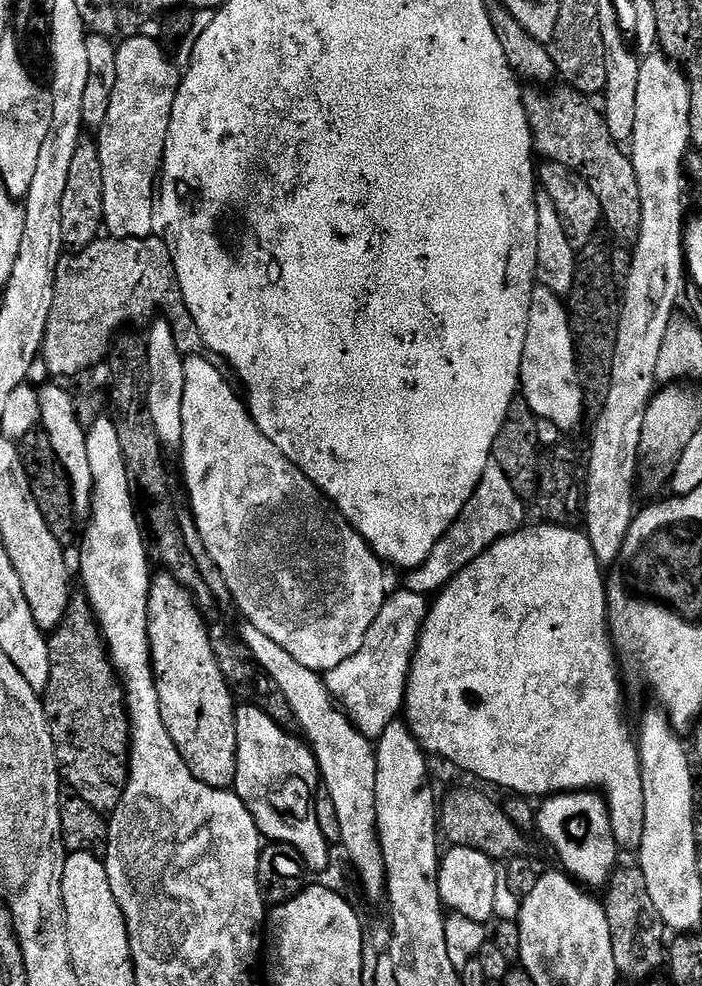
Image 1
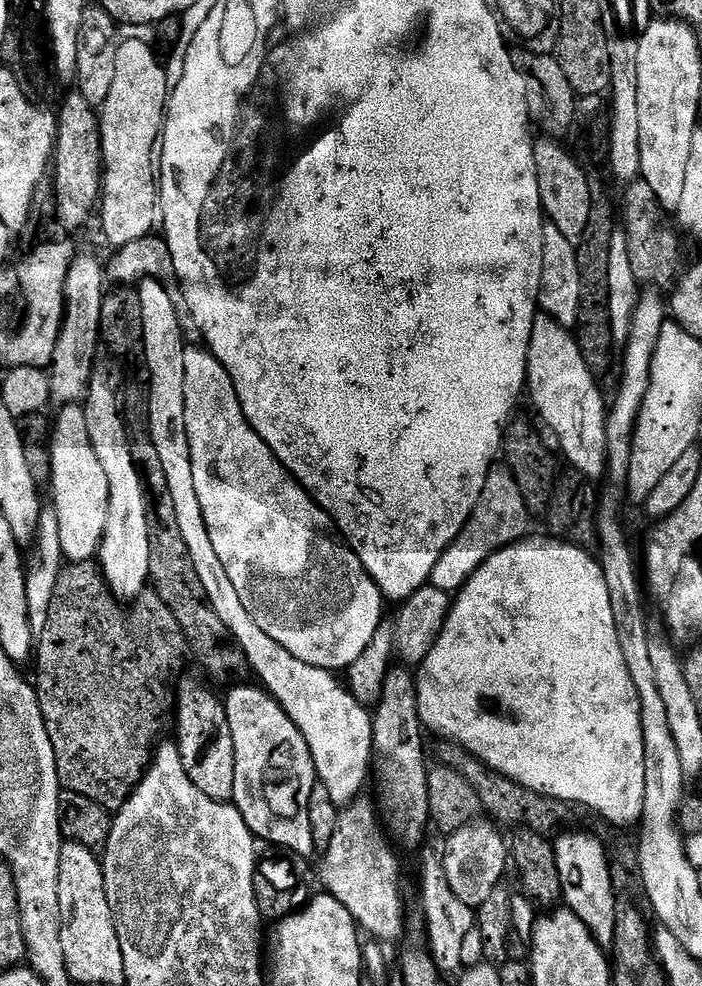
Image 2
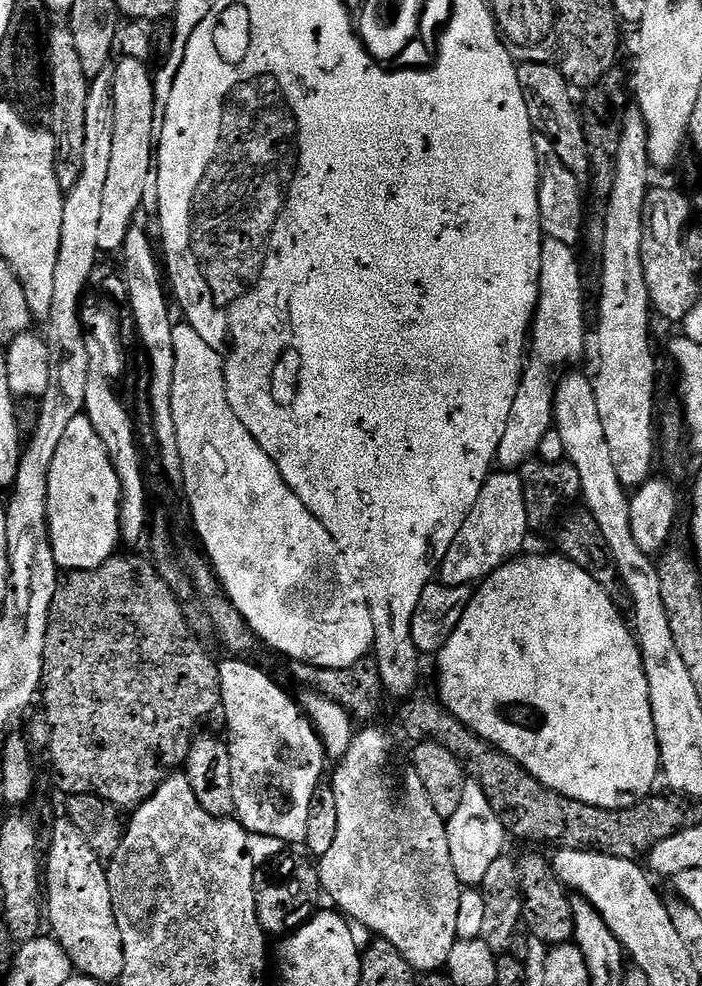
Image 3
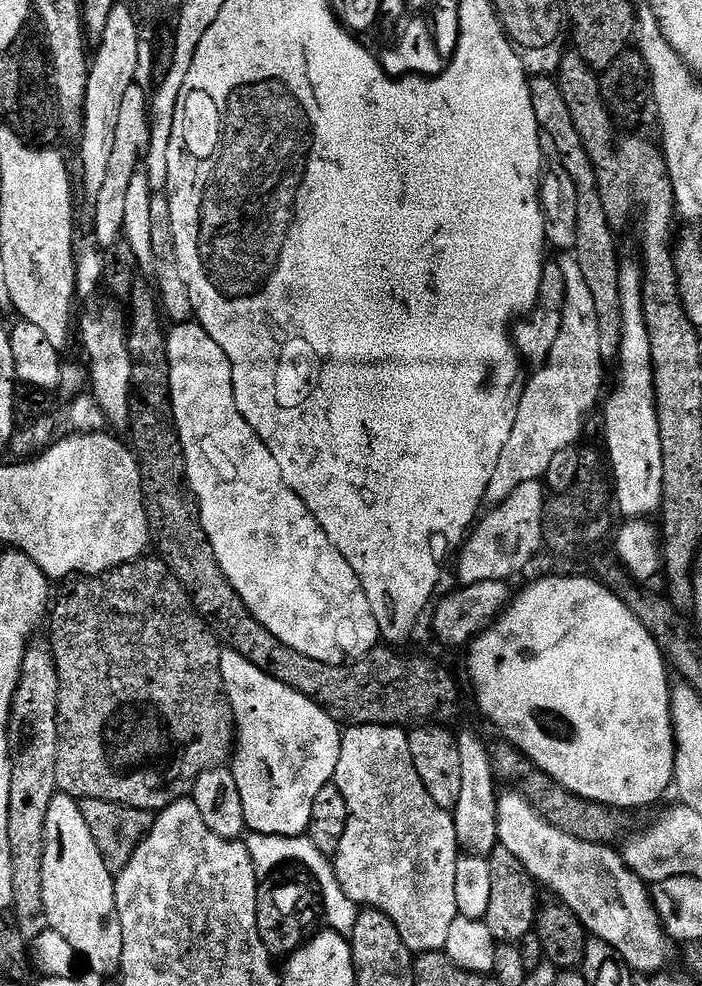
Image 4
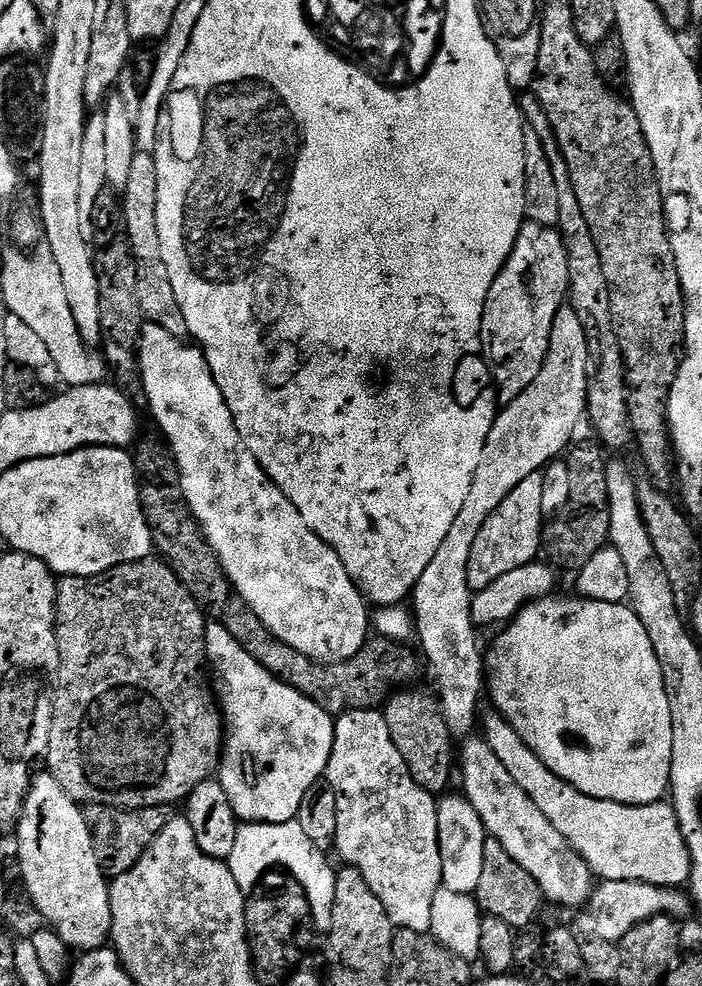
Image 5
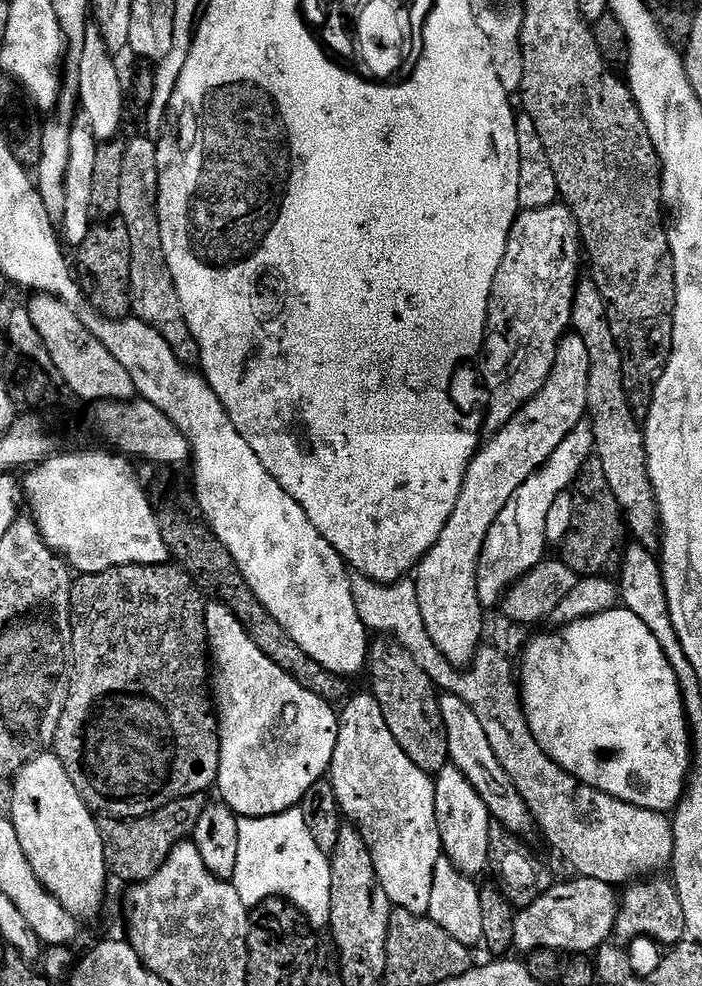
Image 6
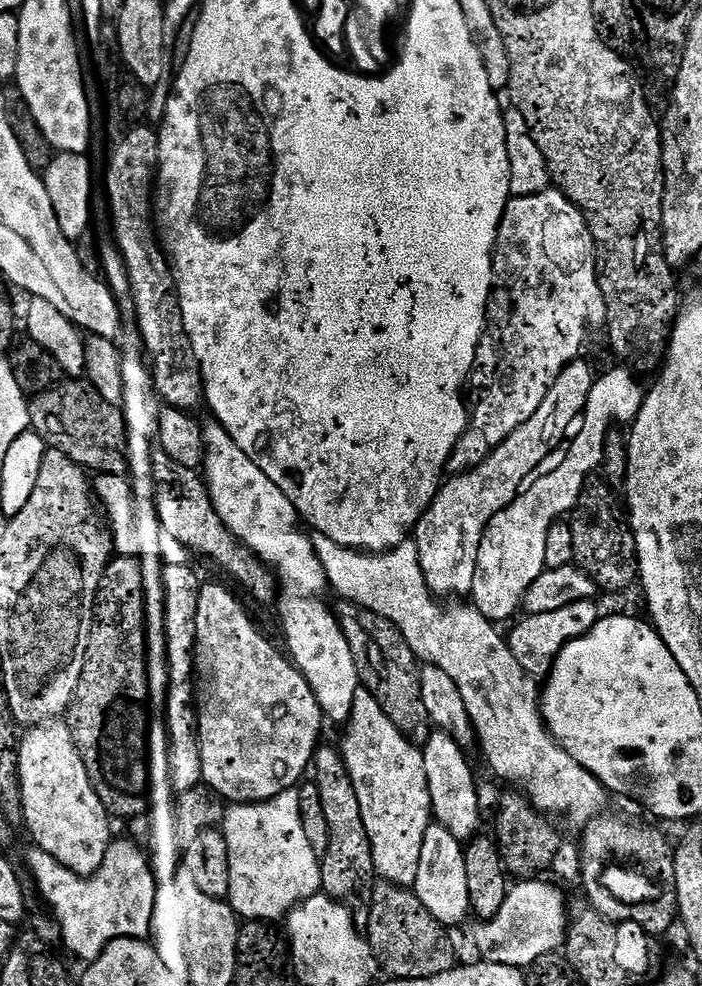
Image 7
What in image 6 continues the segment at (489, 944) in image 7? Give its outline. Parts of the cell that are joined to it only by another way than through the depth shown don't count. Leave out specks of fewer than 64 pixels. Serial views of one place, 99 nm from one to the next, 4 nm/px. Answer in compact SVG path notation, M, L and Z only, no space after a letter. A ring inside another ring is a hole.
M589 876L575 879L568 880L565 884L553 883L548 892L542 893L536 901L516 912L514 945L517 949L521 948L521 953L535 952L537 948L551 948L561 954L592 954L613 939L612 931L615 933L618 928L617 889Z

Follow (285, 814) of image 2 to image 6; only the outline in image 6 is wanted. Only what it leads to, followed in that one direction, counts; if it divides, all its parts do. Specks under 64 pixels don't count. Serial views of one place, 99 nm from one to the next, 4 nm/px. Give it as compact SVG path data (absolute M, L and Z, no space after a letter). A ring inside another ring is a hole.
M209 603L205 612L205 626L208 631L210 668L214 673L214 704L218 709L220 725L219 799L241 818L276 816L279 812L297 807L306 792L329 775L340 729L337 709L274 663L260 649L258 642L254 642L228 605Z

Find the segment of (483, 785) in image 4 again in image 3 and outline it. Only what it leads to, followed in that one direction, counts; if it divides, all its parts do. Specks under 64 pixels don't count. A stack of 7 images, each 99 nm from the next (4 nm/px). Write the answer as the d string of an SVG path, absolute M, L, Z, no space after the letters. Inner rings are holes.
M473 780L465 781L461 803L447 820L446 826L450 860L454 865L455 876L463 887L479 887L492 863L505 853L504 844L508 842L507 832L479 783Z

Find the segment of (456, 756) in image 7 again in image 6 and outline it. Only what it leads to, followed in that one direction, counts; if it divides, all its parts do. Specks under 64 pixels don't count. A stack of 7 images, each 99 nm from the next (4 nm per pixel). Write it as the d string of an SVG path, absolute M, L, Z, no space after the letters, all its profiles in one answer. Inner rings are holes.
M453 764L443 766L435 775L435 816L438 818L438 828L441 849L460 872L478 876L485 867L489 867L489 832L492 823L488 807L478 794L476 788L470 785L464 772Z

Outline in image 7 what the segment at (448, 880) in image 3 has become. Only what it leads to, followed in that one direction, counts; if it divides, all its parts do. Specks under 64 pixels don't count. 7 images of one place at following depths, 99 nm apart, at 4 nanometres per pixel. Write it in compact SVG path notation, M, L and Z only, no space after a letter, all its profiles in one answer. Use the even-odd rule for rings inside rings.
M367 690L356 693L346 731L348 737L342 747L344 765L352 775L362 806L377 873L390 884L415 885L426 832L434 823L423 751L398 730L384 707Z

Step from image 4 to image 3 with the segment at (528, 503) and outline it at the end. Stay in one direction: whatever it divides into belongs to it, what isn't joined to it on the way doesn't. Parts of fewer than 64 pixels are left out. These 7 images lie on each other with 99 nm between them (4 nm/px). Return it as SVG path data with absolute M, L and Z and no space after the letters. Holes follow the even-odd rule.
M512 470L493 471L482 486L482 494L478 494L478 502L474 502L474 510L470 510L466 522L462 522L458 538L454 538L450 550L446 550L446 558L438 569L439 583L448 588L475 585L509 560L519 557L520 547L528 535L526 498L519 475Z

